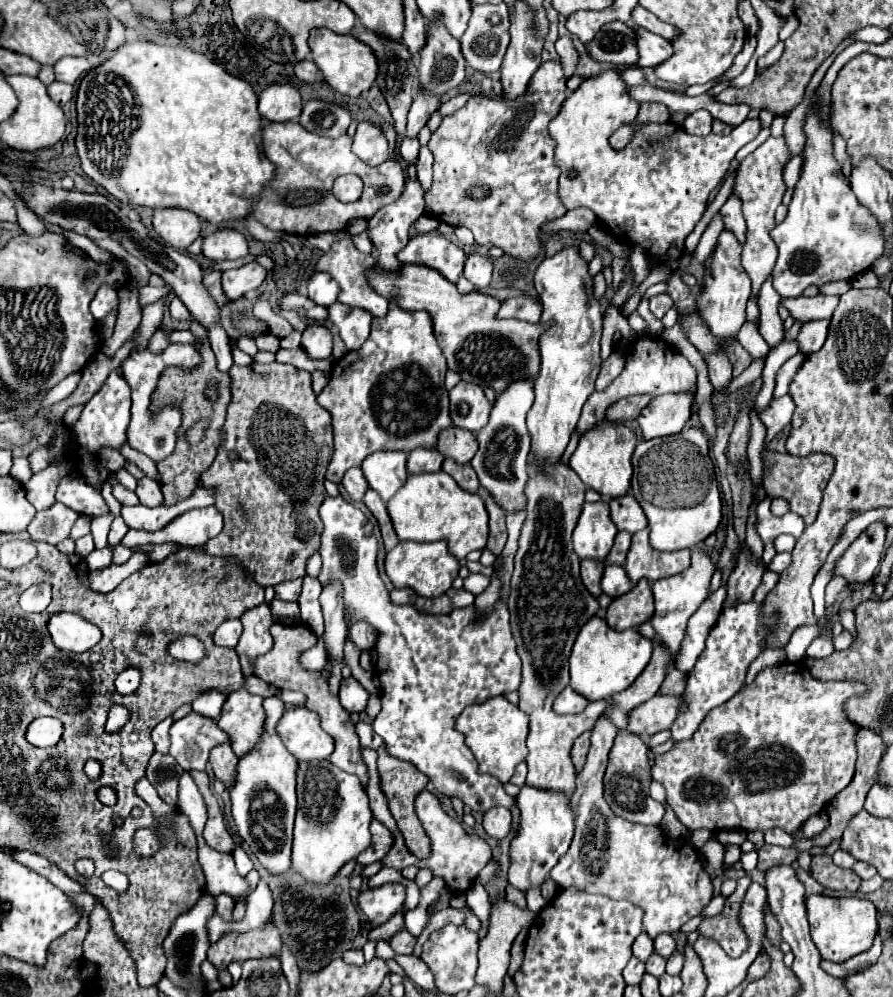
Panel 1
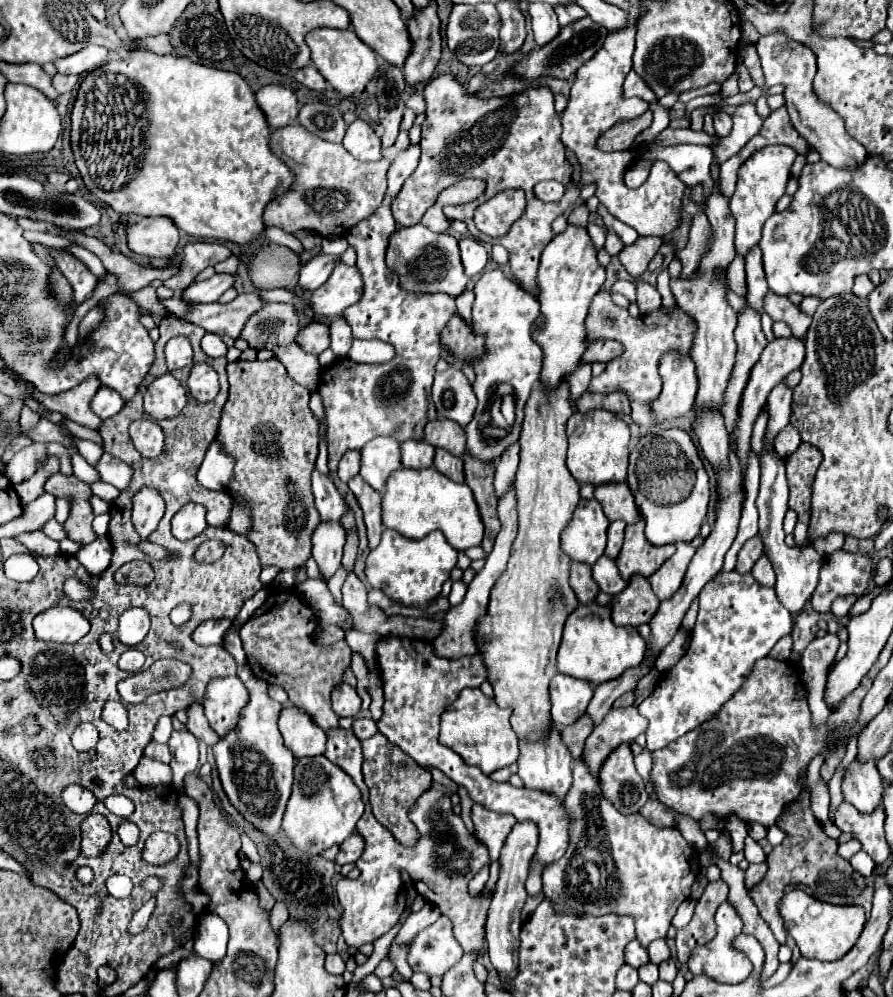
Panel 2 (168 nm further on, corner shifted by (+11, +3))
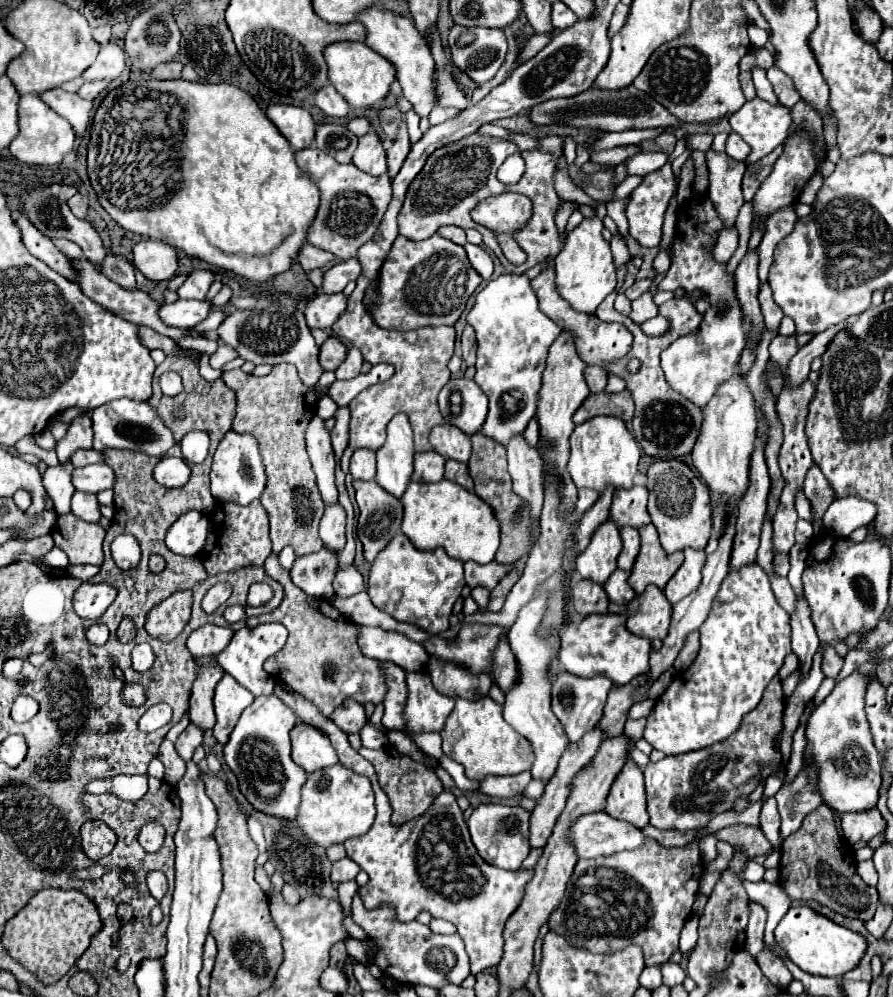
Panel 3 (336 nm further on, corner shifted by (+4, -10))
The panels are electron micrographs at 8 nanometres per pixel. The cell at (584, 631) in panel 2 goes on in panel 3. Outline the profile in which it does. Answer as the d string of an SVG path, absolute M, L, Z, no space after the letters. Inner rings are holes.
M591 614L587 618L573 620L565 628L565 632L561 632L559 662L563 664L563 668L583 678L603 674L619 686L629 684L635 676L647 672L651 642L647 638L631 634L625 622L627 622L625 614Z

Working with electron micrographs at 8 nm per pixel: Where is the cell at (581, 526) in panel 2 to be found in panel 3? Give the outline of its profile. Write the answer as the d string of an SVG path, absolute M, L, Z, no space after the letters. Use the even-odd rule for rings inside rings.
M611 520L605 522L595 532L585 552L575 560L577 574L597 584L605 584L607 578L617 568L617 556L621 548L623 548L623 542L621 542L621 534L615 522Z

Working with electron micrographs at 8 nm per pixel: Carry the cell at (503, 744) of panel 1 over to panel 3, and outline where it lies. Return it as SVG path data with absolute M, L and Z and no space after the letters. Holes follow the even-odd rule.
M481 698L477 702L457 700L451 716L441 730L443 736L443 752L451 760L459 762L465 768L465 776L469 780L483 780L489 774L505 776L505 774L519 774L529 770L535 754L531 752L531 744L527 744L525 736L519 736L505 720L503 720L503 706L495 700Z

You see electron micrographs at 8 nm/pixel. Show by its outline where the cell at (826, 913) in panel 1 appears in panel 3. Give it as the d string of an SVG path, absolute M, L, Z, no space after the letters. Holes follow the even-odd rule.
M791 906L775 928L775 940L803 972L827 978L843 978L843 974L847 974L859 964L867 948L867 942L861 934L831 922L809 906Z

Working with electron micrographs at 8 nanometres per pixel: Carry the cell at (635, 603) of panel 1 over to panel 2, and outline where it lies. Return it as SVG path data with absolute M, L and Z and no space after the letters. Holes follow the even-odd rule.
M632 575L626 589L612 597L612 621L616 625L638 627L648 623L658 609L658 597L652 593L650 583L642 575Z

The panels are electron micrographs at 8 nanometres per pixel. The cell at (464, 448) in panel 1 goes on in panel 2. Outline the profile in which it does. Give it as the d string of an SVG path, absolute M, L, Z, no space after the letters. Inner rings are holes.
M450 419L430 421L424 429L424 441L434 445L434 447L446 449L448 453L452 453L456 457L462 457L464 447L466 447L464 429L458 427L456 423L452 423Z

